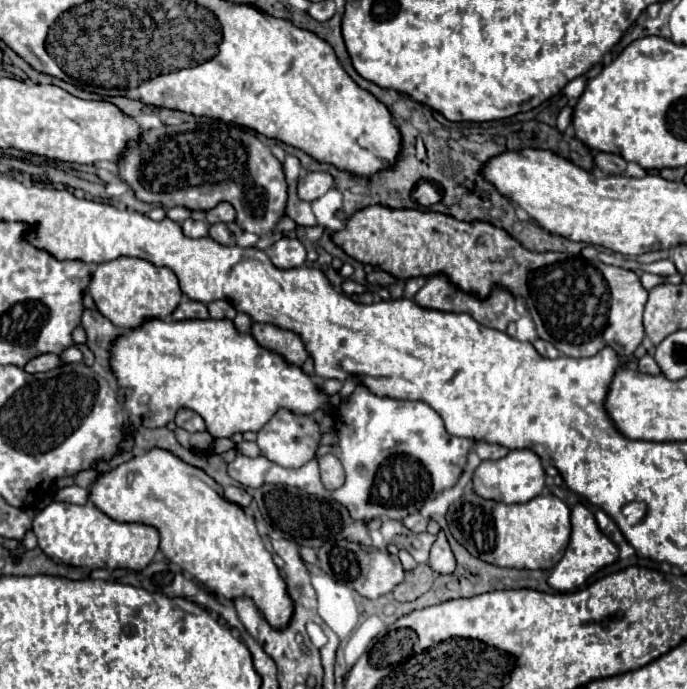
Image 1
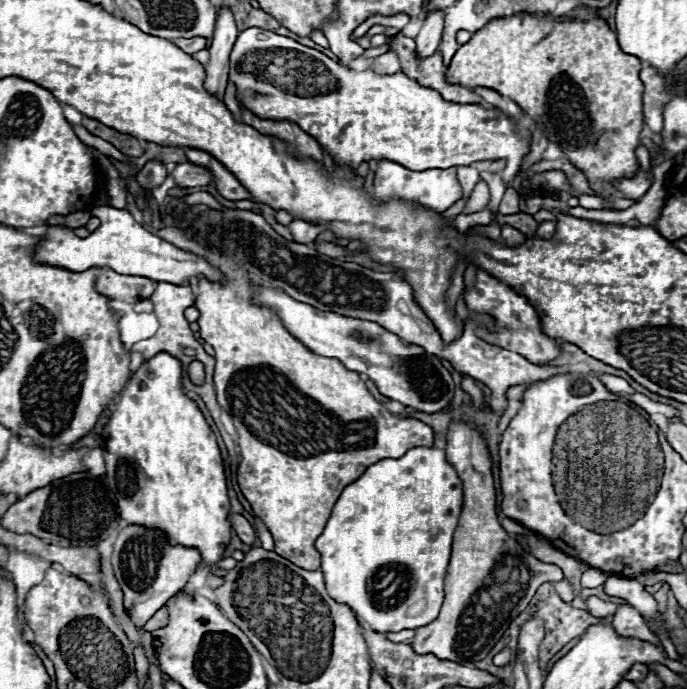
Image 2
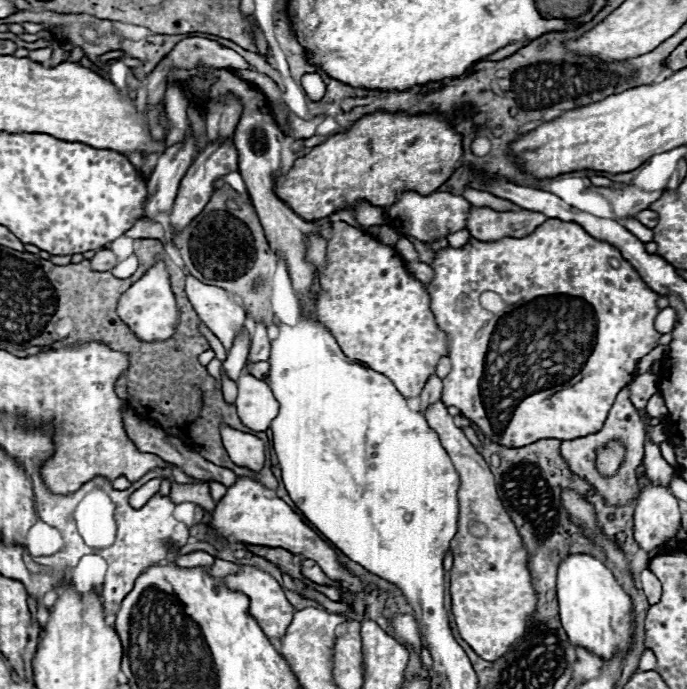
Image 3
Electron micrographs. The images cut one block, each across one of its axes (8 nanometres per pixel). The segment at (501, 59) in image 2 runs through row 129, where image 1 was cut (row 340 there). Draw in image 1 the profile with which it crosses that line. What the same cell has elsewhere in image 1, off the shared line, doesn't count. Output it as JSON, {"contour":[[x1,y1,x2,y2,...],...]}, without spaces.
{"contour":[[368,206,358,210,348,220,346,228,336,232,332,238,348,256,360,260,362,264,380,266,398,280,444,274,462,292,474,294,480,300,488,298,494,288,504,288,514,298,522,298,530,318,534,320,538,336,552,342,564,356,570,358,590,358,606,346,614,348,618,356,632,356,644,338,642,314,648,300,648,290,640,284,640,278,632,270,606,266,600,260,586,260,568,252,530,252,504,228,490,222,460,222,440,212]]}

